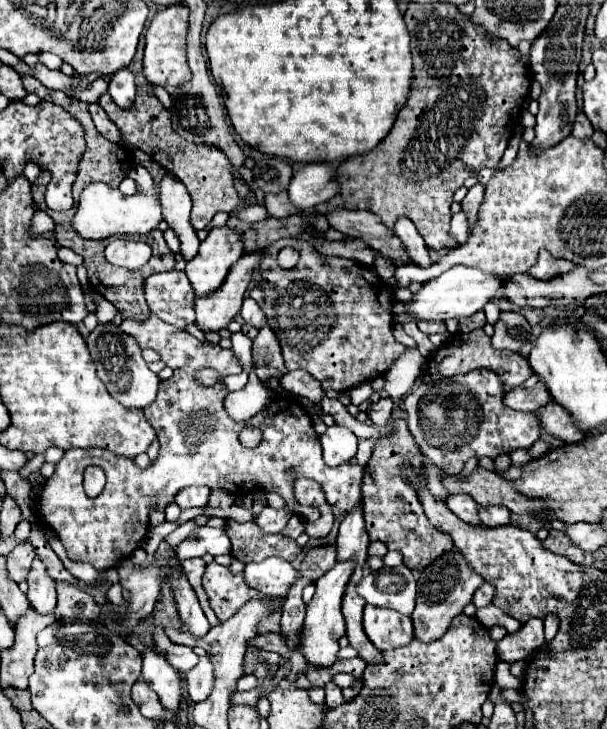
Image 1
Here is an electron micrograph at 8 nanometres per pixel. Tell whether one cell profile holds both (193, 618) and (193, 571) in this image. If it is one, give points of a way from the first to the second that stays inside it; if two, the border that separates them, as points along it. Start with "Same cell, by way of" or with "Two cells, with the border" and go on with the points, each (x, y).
Two cells, with the border (179, 567), (192, 585), (211, 627)

